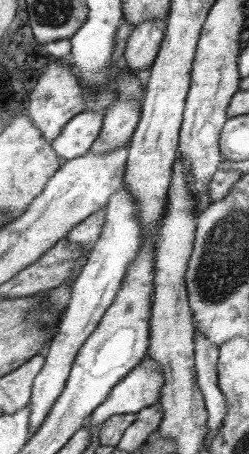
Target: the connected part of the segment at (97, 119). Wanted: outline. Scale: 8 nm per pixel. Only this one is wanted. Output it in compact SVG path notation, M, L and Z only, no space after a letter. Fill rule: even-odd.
M84 110L73 116L51 142L59 158L72 160L87 154L103 127L103 115L103 112Z

